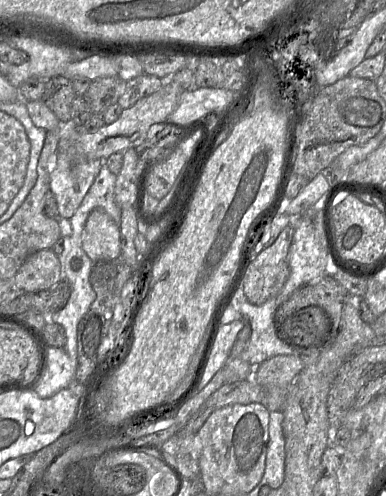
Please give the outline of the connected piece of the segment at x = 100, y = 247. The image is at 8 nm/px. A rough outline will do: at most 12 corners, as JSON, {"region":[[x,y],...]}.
{"region":[[97,207],[82,233],[93,261],[121,254],[120,227]]}

